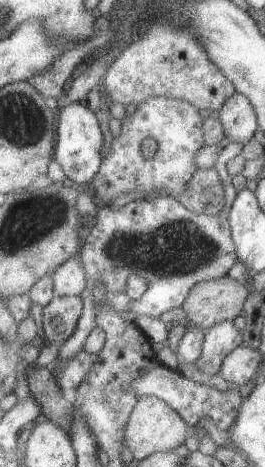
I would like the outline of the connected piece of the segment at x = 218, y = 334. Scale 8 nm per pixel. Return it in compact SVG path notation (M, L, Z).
M233 320L217 323L206 331L202 357L195 365L206 375L216 375L223 370L224 360L244 343L244 335Z

